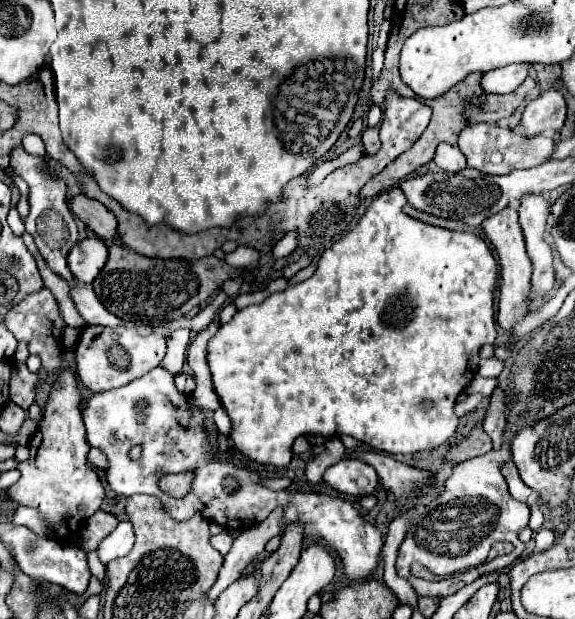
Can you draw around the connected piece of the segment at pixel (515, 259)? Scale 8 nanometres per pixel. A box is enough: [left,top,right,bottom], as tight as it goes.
[483,209,533,329]

